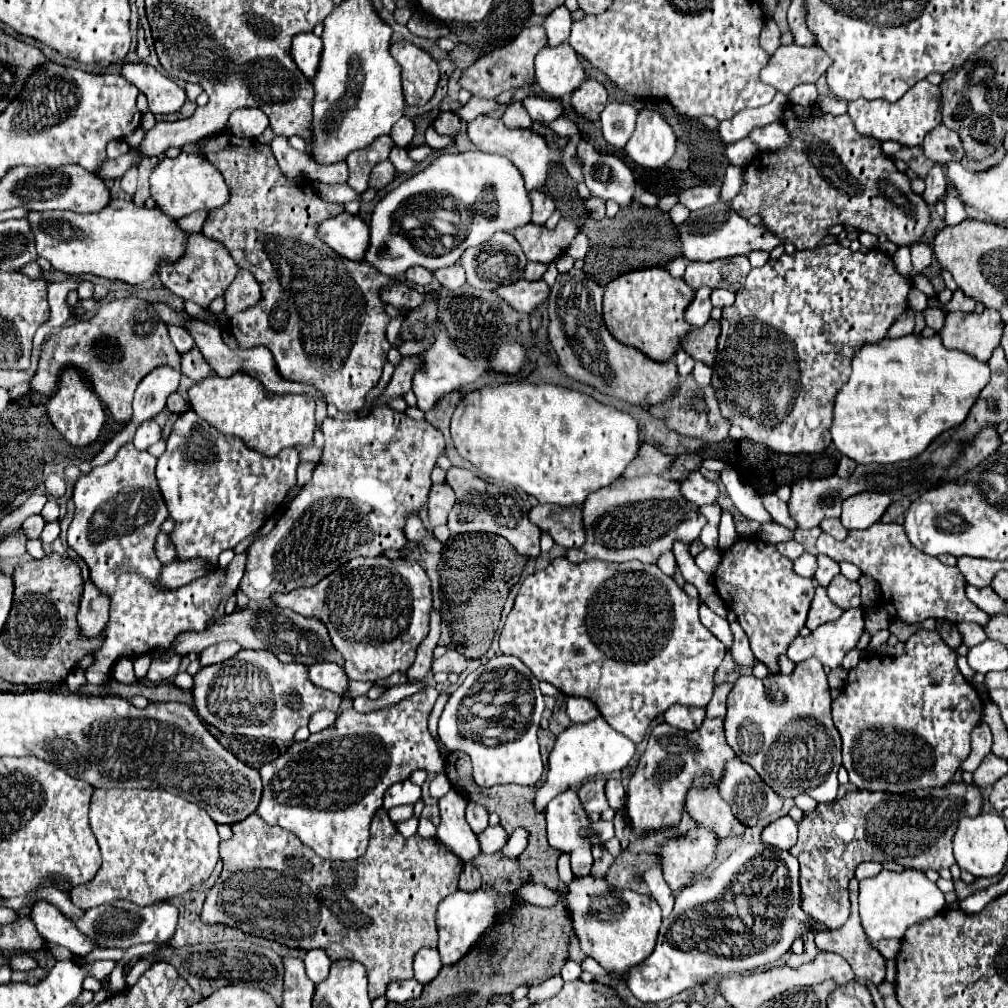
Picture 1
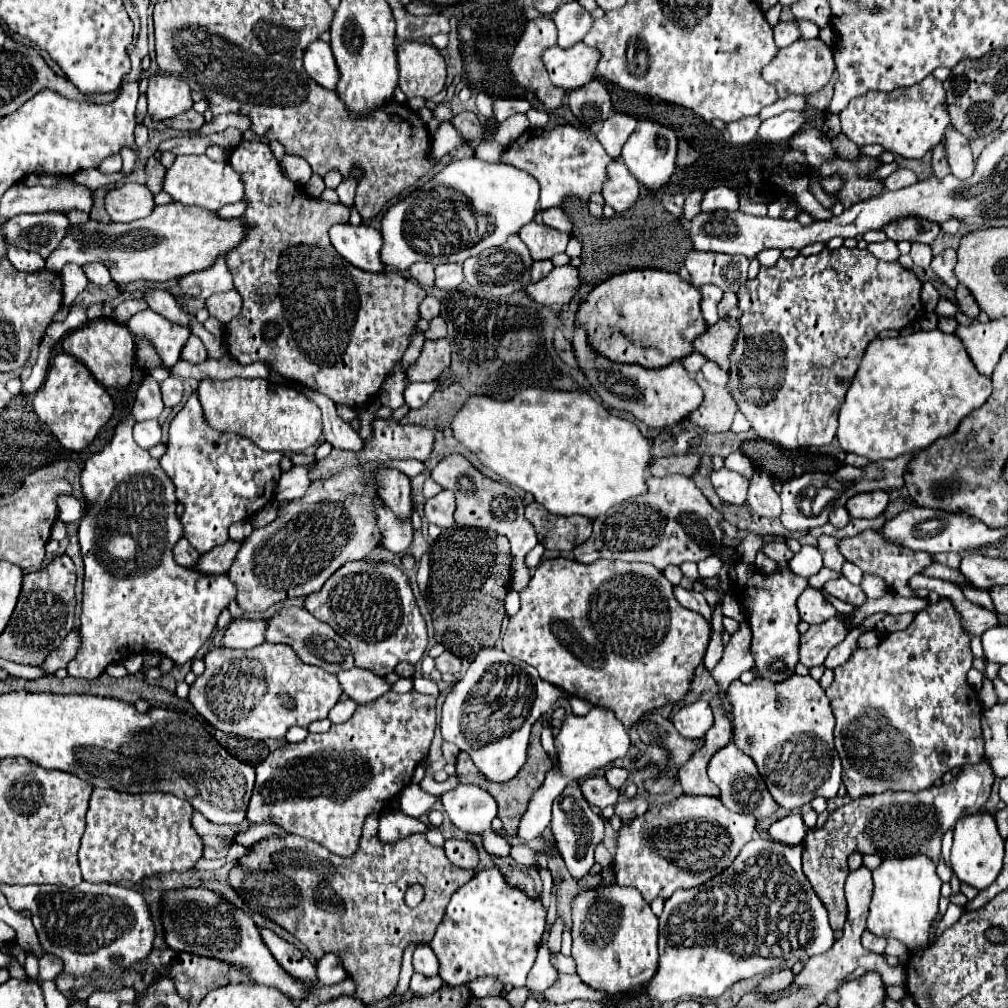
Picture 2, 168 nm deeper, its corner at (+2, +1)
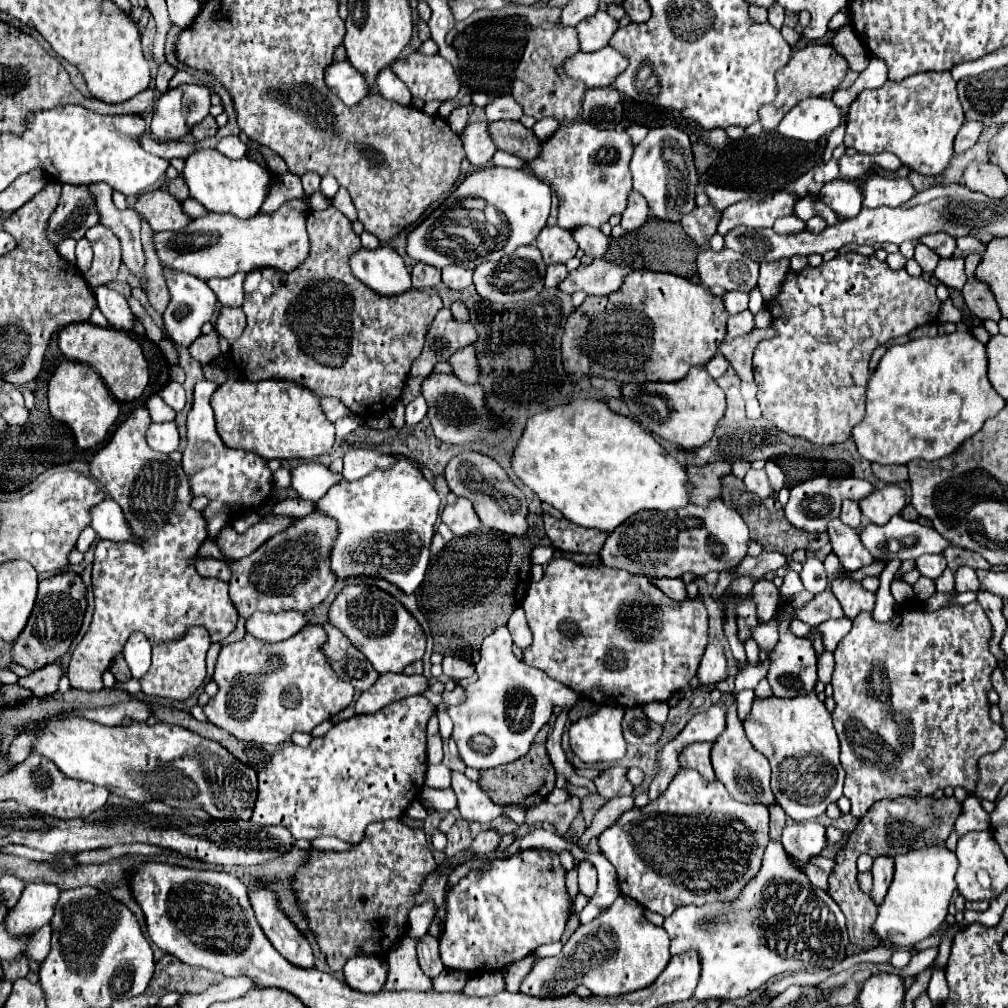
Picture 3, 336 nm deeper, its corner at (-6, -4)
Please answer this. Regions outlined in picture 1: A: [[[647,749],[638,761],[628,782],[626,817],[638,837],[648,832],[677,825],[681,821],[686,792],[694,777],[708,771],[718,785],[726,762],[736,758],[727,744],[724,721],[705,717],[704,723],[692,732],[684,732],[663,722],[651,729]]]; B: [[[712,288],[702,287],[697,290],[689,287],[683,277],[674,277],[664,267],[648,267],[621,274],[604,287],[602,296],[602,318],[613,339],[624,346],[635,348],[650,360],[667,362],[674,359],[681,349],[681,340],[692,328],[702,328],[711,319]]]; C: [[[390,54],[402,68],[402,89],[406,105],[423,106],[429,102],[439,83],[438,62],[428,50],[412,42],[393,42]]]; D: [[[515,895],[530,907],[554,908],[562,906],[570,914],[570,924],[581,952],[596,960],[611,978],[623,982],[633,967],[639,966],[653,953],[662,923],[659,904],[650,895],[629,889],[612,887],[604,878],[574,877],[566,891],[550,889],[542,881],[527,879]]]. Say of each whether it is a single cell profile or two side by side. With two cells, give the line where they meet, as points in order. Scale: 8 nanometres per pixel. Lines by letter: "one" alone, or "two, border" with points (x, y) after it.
A: one
B: two, border (696, 290), (692, 301), (684, 312), (685, 318), (694, 327)
C: one
D: one

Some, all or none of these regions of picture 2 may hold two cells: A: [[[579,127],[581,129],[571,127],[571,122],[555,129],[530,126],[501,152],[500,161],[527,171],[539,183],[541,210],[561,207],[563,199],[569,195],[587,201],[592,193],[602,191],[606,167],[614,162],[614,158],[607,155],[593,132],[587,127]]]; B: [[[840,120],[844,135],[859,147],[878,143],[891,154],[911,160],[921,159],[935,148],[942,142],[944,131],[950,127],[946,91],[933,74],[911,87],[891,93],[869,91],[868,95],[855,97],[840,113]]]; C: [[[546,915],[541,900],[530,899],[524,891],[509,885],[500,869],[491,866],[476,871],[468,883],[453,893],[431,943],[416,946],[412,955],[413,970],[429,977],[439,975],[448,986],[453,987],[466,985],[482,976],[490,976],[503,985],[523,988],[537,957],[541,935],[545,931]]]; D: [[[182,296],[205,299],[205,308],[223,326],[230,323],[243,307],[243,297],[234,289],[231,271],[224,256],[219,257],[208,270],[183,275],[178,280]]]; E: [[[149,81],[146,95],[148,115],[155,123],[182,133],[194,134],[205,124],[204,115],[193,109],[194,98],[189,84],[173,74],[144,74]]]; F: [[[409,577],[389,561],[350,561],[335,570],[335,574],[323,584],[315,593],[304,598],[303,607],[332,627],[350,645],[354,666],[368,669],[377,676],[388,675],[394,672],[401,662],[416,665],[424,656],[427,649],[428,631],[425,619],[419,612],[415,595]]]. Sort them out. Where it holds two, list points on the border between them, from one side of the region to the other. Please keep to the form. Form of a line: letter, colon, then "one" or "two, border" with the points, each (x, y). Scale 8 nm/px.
A: one
B: one
C: two, border (430, 945), (430, 949), (438, 961), (438, 974)
D: two, border (233, 288), (216, 292), (206, 300)
E: two, border (191, 108), (173, 117), (165, 118), (161, 123)
F: one

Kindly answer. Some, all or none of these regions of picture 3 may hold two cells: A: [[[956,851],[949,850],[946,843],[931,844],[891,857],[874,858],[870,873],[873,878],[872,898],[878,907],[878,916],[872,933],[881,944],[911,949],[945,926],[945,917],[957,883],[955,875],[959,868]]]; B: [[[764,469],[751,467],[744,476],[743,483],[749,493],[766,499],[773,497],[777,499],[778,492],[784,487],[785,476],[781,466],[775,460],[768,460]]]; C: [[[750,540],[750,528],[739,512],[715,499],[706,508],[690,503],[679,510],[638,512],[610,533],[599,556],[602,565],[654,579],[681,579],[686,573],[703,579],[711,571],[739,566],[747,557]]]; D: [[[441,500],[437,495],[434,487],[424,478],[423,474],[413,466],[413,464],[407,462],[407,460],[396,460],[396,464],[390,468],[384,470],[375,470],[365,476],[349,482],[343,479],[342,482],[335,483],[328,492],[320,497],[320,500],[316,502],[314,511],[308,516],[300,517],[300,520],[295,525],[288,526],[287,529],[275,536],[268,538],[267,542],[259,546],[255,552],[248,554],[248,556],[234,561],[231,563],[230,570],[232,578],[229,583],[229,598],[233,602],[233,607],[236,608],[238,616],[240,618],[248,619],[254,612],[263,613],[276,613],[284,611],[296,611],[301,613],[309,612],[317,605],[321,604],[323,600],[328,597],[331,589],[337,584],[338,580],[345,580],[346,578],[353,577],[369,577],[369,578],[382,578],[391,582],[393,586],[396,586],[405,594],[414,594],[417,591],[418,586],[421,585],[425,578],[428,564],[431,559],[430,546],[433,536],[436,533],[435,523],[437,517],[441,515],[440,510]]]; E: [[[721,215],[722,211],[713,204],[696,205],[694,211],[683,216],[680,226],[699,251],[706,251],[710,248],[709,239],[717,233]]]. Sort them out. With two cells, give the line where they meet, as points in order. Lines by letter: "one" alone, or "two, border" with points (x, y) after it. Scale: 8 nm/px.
A: two, border (894, 857), (892, 880), (878, 907)
B: two, border (764, 468), (768, 481), (774, 489), (772, 496)
C: one
D: two, border (314, 511), (327, 515), (335, 522), (329, 569), (337, 580)
E: one

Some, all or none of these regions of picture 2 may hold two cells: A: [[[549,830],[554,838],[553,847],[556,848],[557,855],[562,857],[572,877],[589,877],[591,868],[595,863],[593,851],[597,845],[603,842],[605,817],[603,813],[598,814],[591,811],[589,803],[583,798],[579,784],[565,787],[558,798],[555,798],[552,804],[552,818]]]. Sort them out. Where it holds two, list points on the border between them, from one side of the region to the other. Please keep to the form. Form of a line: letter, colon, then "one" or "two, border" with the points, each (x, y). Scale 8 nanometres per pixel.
A: one

